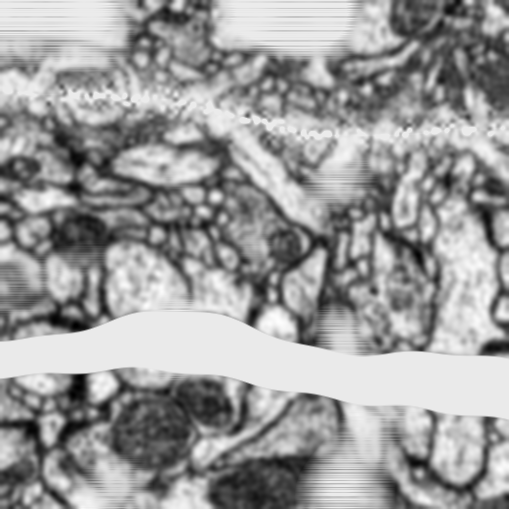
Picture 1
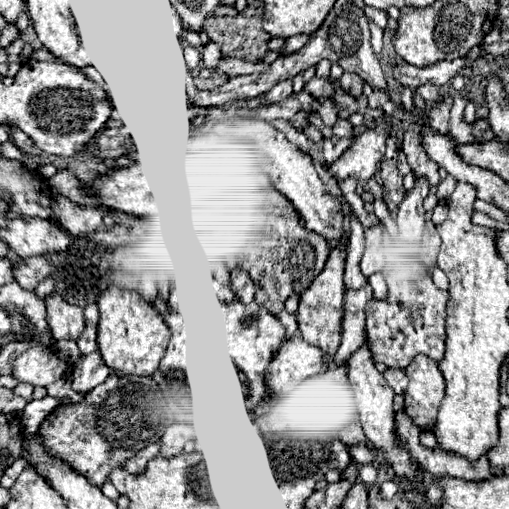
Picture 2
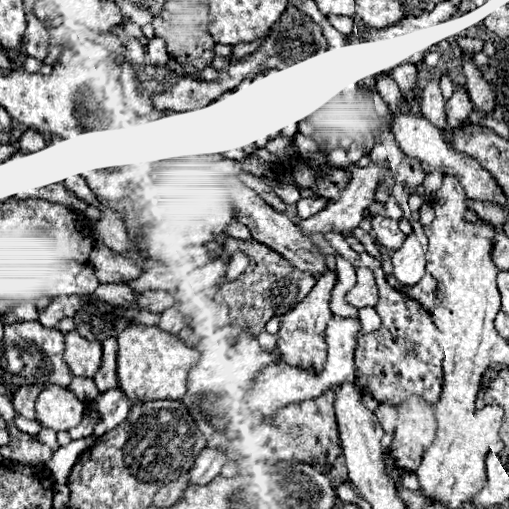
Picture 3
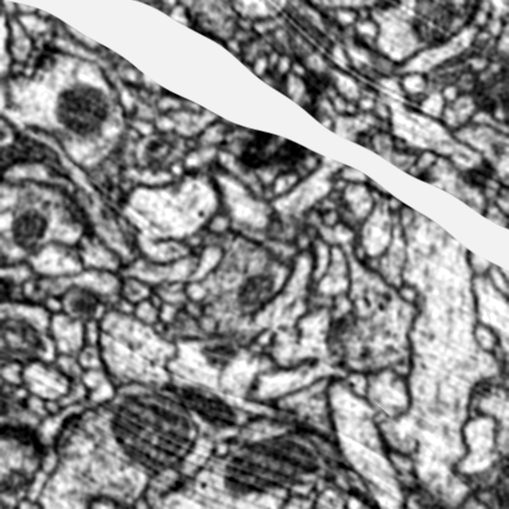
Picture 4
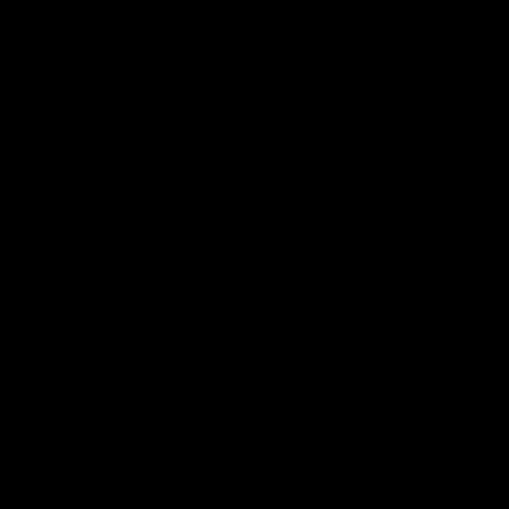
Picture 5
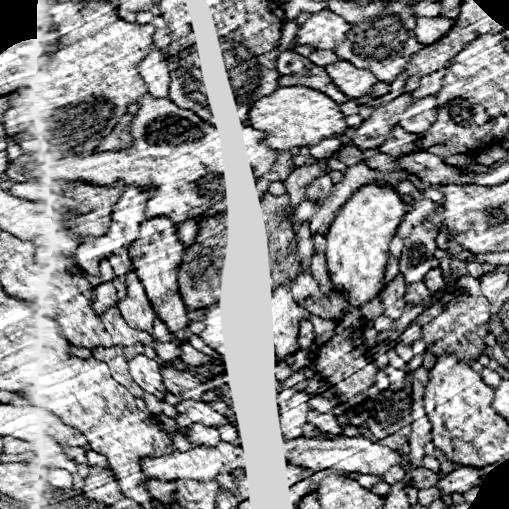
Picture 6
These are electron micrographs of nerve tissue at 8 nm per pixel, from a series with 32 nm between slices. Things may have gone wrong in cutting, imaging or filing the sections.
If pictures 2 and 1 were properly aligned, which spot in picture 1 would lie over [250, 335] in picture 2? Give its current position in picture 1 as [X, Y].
[235, 299]

